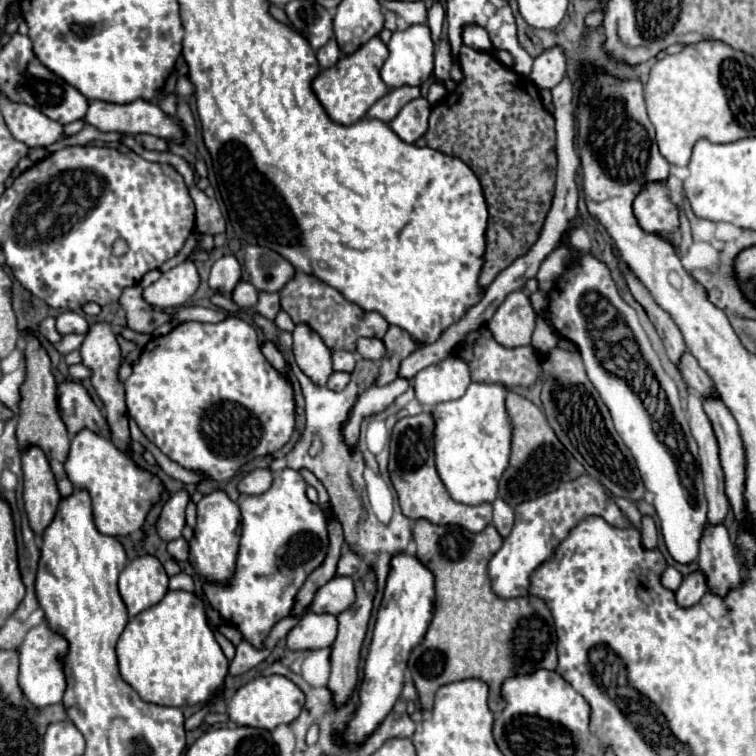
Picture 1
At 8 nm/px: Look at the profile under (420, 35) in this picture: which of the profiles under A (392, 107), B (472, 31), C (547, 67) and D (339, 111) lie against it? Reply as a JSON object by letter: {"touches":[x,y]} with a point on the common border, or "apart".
{"A":{"touches":[404,85]},"B":"apart","C":"apart","D":{"touches":[381,68]}}

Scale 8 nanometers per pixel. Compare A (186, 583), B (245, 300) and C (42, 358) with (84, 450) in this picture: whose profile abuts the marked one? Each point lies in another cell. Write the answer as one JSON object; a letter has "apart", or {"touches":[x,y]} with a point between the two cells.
{"A":"apart","B":"apart","C":{"touches":[63,465]}}

